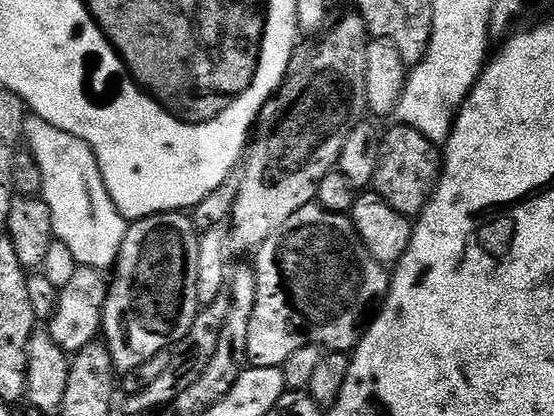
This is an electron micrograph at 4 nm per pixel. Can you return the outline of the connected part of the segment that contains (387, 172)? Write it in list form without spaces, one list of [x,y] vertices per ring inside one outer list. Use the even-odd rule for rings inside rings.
[[[391,124],[390,130],[382,133],[380,159],[376,162],[376,175],[372,182],[373,192],[380,194],[400,215],[417,218],[434,196],[438,179],[442,175],[443,154],[420,131],[407,125]]]

